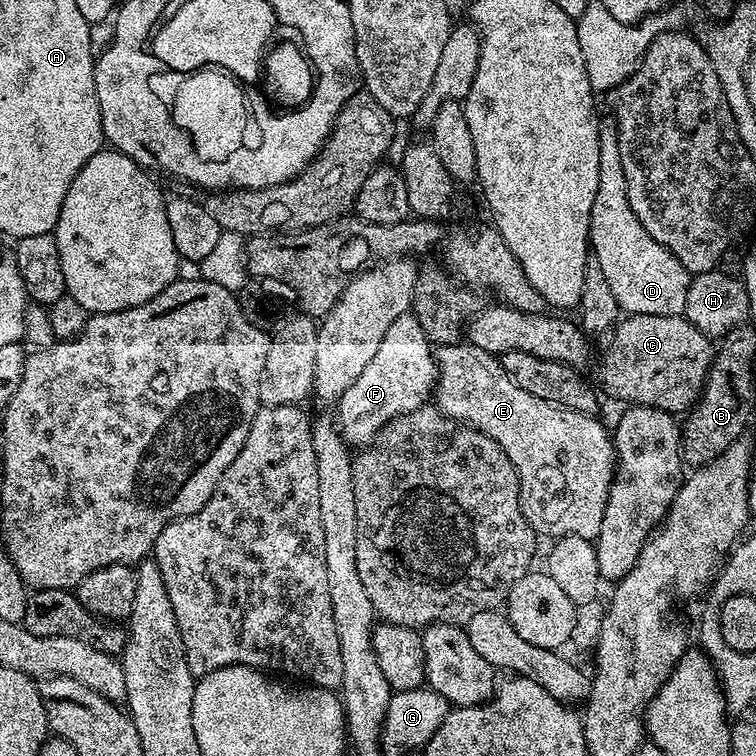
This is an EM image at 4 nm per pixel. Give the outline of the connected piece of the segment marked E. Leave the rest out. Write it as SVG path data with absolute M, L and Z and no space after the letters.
M461 342L441 344L435 349L436 387L434 404L450 418L468 424L474 430L494 438L498 446L510 458L520 483L520 509L530 522L530 526L541 537L577 536L595 541L598 530L602 530L602 516L606 514L606 502L610 494L612 480L616 476L616 446L611 431L604 429L595 415L575 412L569 408L559 408L557 404L534 398L527 390L522 390L518 382L506 374L499 359L493 353L478 346Z

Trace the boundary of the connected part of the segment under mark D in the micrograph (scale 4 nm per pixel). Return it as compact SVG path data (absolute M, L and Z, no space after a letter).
M601 158L598 162L598 194L594 194L588 235L591 255L598 258L610 291L625 313L683 316L690 274L666 246L646 234L642 222L638 222L638 214L628 205L622 162L619 158L611 159Z

